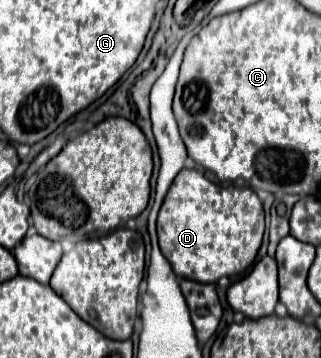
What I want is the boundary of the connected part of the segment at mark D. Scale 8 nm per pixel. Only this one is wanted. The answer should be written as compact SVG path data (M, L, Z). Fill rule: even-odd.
M184 168L172 182L164 204L158 214L158 242L172 270L186 280L196 280L204 284L214 284L222 276L234 276L248 270L262 244L264 234L264 210L260 198L249 187L238 188L234 184L216 186L200 170Z

